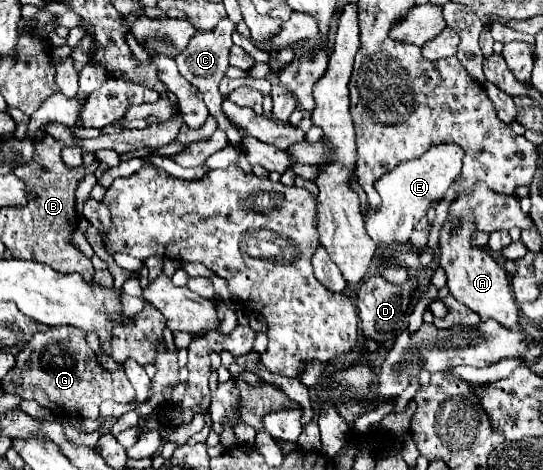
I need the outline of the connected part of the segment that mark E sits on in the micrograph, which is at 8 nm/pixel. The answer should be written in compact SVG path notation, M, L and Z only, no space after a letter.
M454 143L434 145L422 157L418 157L414 161L406 161L406 163L398 165L394 171L386 173L382 179L378 179L376 191L382 197L382 205L376 211L368 209L366 219L364 219L370 239L380 247L406 245L416 223L428 213L428 209L436 201L440 201L444 197L446 189L460 177L462 157L464 157L462 149Z

